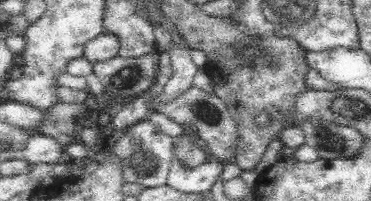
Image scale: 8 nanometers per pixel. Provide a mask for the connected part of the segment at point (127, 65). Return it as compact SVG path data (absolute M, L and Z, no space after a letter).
M151 52L136 58L111 58L92 65L105 92L116 97L133 97L148 91L157 75L158 55Z

